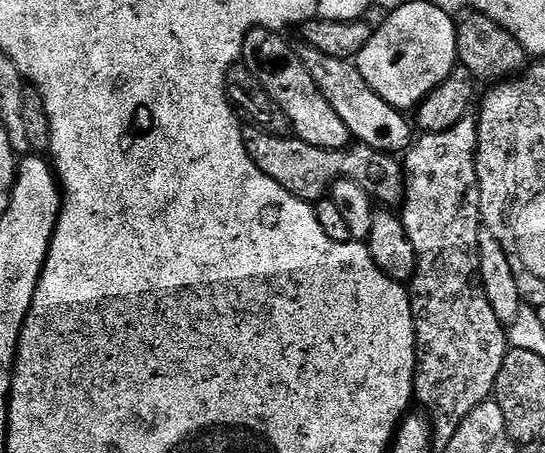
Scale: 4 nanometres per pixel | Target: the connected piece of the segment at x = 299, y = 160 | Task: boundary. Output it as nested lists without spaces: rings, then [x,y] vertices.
[[[253,125],[243,126],[242,136],[244,149],[248,149],[248,157],[252,157],[257,167],[265,175],[272,177],[276,185],[288,189],[288,193],[311,205],[323,198],[340,179],[360,185],[360,189],[368,192],[378,205],[398,205],[406,198],[406,172],[403,164],[387,151],[377,151],[363,143],[339,151],[329,151],[316,145],[308,145],[297,137],[271,135]]]

